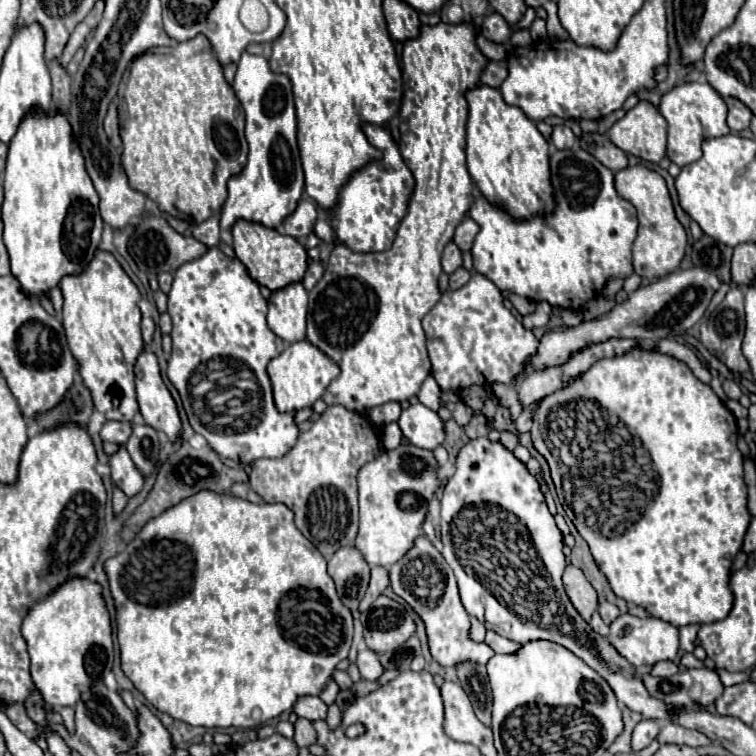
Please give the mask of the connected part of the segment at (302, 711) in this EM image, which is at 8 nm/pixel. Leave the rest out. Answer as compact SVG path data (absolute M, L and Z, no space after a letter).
M301 696L301 700L297 700L297 704L293 706L293 712L307 720L325 720L327 704L319 696Z

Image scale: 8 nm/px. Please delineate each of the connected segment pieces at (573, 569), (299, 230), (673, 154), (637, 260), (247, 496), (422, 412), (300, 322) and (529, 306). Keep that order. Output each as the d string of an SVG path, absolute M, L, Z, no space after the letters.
M569 564L565 568L565 574L563 574L563 584L565 584L565 592L571 598L573 606L577 608L577 612L585 620L589 620L591 614L597 610L597 592L589 584L585 574L577 566Z
M301 198L297 202L297 208L283 220L283 232L303 242L313 232L315 220L317 220L317 206L309 198Z
M691 82L691 84L673 88L671 92L667 92L661 98L659 110L665 116L665 120L669 122L667 156L677 166L685 166L685 164L699 160L703 140L715 138L715 136L725 136L731 132L729 126L725 124L727 106L725 106L723 98L719 96L719 92L715 92L711 88L711 84L707 84L707 82Z
M643 164L627 166L621 172L615 172L615 190L619 192L621 198L625 198L637 208L639 216L639 234L633 242L635 272L645 278L663 278L669 272L677 270L685 254L687 234L675 216L675 208L663 176L657 174L655 170L649 170Z
M241 482L241 484L233 484L231 494L233 494L233 496L237 496L237 498L243 498L243 500L255 502L255 504L259 504L259 502L261 502L261 498L259 498L259 496L249 488L249 484L245 484L245 482Z
M421 402L411 404L409 408L401 410L401 416L397 420L403 436L425 450L435 450L443 442L443 422L437 416L437 412L429 410Z
M293 282L271 292L267 324L287 344L305 340L305 316L307 290L301 282Z
M503 291L502 296L505 299L509 299L513 304L513 307L523 316L528 315L535 310L536 304L533 301L517 296L513 293Z

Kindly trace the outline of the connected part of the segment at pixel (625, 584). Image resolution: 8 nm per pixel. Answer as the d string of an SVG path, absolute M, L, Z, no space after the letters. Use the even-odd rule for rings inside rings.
M635 348L625 356L603 358L601 362L593 364L587 370L587 374L583 374L571 386L557 390L541 400L541 406L537 408L535 418L533 418L531 436L533 436L535 450L541 452L549 462L551 476L553 476L559 500L561 500L567 516L571 518L571 522L577 526L579 534L589 544L599 570L607 576L611 590L619 598L645 608L649 612L649 616L665 620L677 628L685 626L685 624L711 624L711 622L723 620L731 612L731 608L733 608L733 592L729 588L731 566L733 566L737 552L741 550L741 544L743 544L743 538L745 538L745 532L747 532L747 526L751 520L751 514L747 510L747 486L743 480L743 456L737 448L737 436L739 436L737 422L735 422L735 416L731 414L731 410L711 390L711 386L703 384L699 378L695 378L685 362L679 362L679 360L659 354L659 352L647 352L641 348ZM565 434L577 434L575 440L567 442L567 444L591 444L591 452L595 452L595 454L591 454L591 460L589 460L589 456L579 460L579 466L591 466L589 468L591 472L583 472L585 474L583 482L581 480L577 480L577 484L571 482L571 486L583 488L583 490L571 490L571 494L565 492L565 478L571 472L569 472L569 468L561 466L559 450L557 450L557 446L563 444Z

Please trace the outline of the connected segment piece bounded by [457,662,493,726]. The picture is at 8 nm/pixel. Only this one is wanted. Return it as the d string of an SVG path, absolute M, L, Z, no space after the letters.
M467 662L467 664L457 666L457 674L459 674L459 682L461 682L463 690L469 694L469 700L473 704L473 710L475 710L477 718L485 726L491 726L493 696L491 696L491 686L489 686L485 666Z

